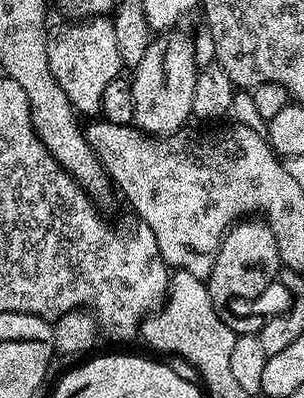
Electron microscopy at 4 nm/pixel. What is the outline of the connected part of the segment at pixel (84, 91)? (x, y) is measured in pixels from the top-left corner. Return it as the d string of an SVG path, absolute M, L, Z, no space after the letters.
M96 16L88 20L62 22L46 33L48 66L64 94L68 94L70 107L86 118L94 118L102 111L104 86L119 79L124 65L116 42L113 19Z

